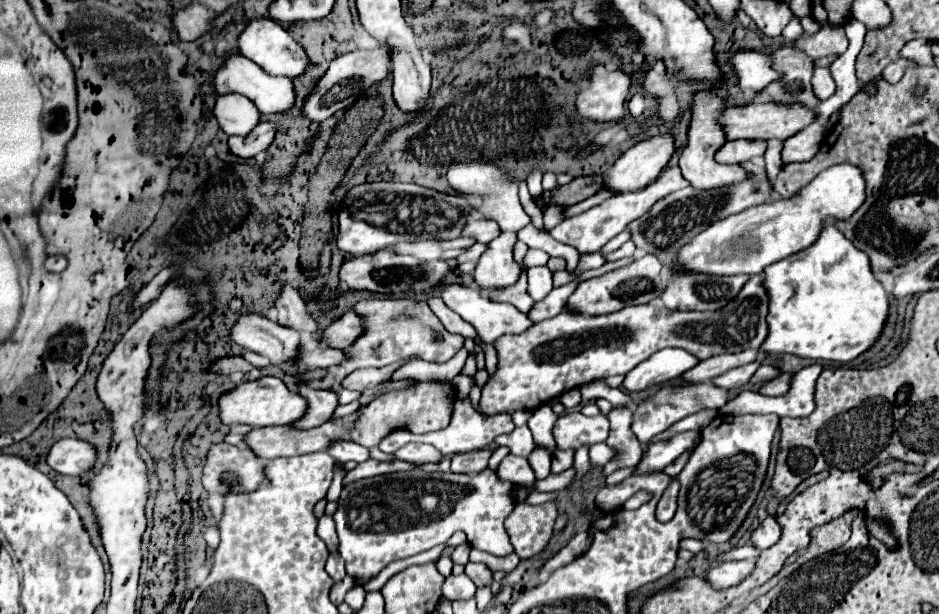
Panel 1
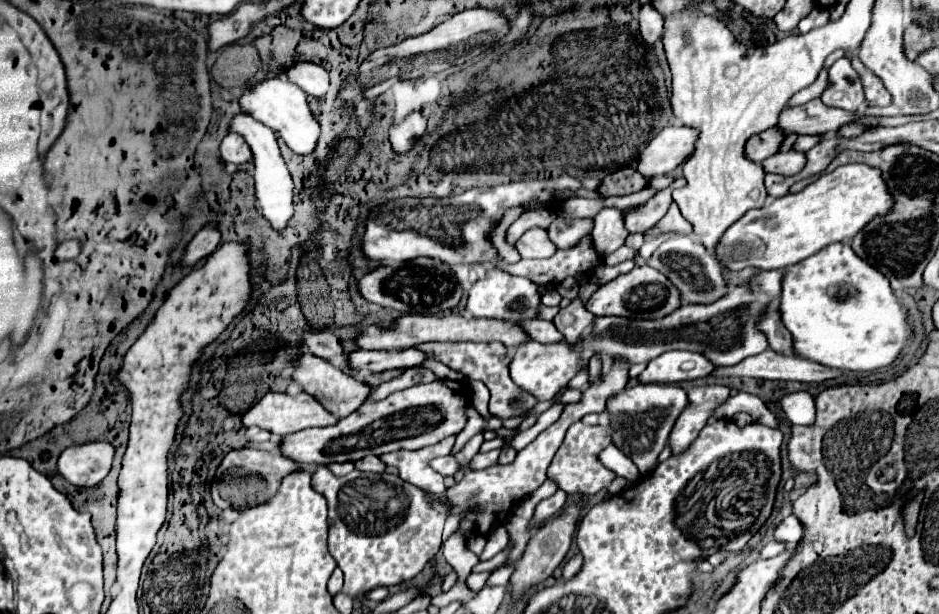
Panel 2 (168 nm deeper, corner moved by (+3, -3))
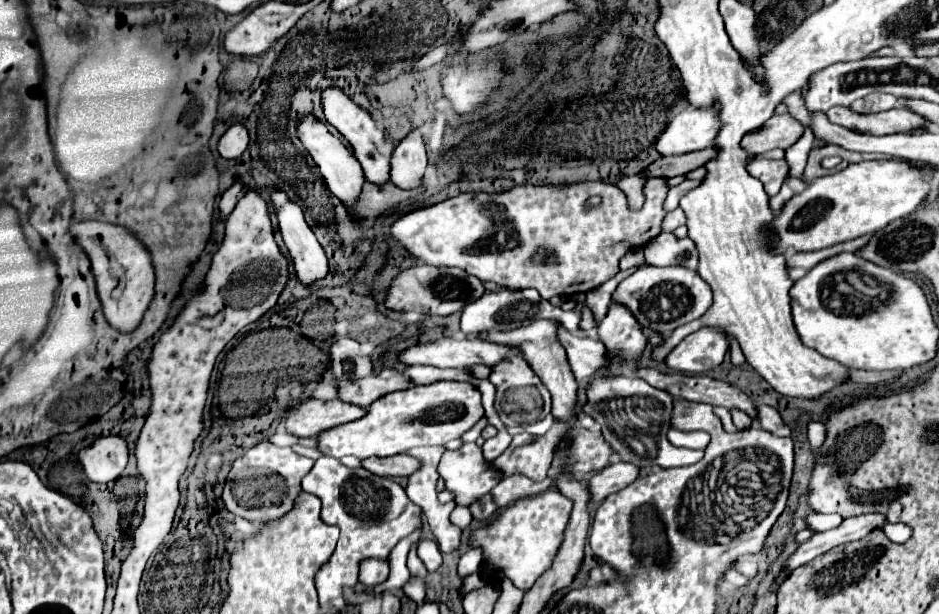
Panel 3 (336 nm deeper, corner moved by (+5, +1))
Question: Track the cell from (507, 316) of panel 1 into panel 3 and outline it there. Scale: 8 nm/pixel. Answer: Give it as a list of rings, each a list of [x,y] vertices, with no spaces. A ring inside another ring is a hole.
[[[563,325],[557,327],[557,339],[567,351],[567,359],[577,383],[589,379],[597,371],[603,371],[607,365],[605,347],[601,341],[587,335],[573,335]]]

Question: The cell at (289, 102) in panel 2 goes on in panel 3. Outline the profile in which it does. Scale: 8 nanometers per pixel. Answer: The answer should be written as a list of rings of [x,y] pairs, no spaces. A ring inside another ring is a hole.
[[[305,113],[305,115],[297,117],[295,133],[297,133],[297,139],[303,143],[303,147],[309,151],[309,155],[313,157],[313,161],[317,163],[317,167],[321,169],[321,175],[323,175],[325,183],[329,185],[331,193],[337,195],[345,203],[345,207],[353,213],[351,207],[357,203],[359,193],[361,193],[361,185],[363,185],[363,179],[365,179],[363,169],[361,169],[359,161],[355,159],[355,155],[351,151],[347,151],[341,145],[341,141],[327,131],[327,125],[321,123],[313,113]]]

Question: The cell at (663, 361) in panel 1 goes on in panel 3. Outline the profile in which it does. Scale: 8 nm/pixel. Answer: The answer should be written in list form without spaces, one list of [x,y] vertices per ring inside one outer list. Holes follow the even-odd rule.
[[[701,327],[687,335],[667,357],[665,365],[679,373],[707,373],[721,365],[727,353],[725,331],[719,327]]]

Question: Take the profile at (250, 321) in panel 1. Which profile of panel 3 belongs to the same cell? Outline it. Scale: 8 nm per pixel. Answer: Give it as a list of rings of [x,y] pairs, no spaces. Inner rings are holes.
[[[395,375],[389,379],[383,377],[351,379],[351,381],[337,381],[337,397],[343,403],[351,403],[367,409],[375,399],[407,387],[409,387],[409,379],[405,375]]]

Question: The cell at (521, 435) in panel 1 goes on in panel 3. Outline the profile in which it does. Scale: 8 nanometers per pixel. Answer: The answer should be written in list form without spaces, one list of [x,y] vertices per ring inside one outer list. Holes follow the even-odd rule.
[[[465,443],[457,451],[445,451],[437,471],[439,471],[439,477],[445,481],[445,487],[451,493],[455,493],[455,503],[463,507],[471,507],[499,483],[499,473],[491,469],[491,465],[483,459],[481,447],[477,447],[477,443]]]

